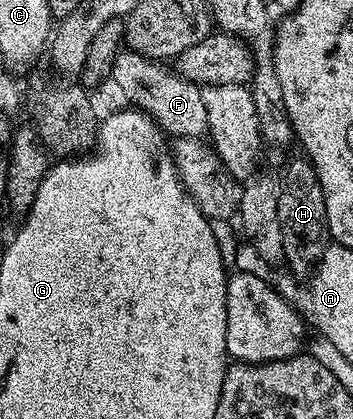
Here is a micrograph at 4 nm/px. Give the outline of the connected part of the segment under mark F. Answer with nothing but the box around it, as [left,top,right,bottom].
[110,48,207,138]

